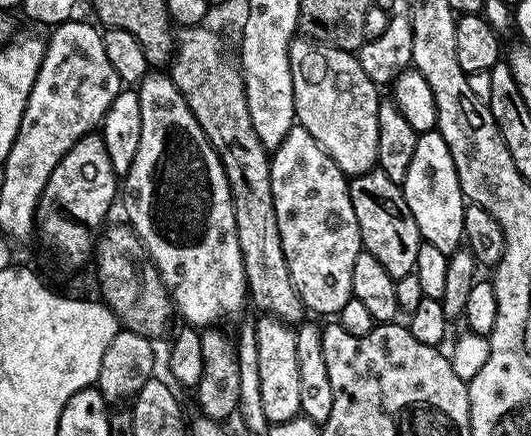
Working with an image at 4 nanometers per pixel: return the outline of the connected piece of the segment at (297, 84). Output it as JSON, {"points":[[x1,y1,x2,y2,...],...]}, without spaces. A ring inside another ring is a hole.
{"points":[[296,37,291,41,289,65,293,73,293,101,298,126,313,133,313,141,317,141,317,145,321,145,321,149,325,149,325,153,333,157,333,161,344,175,354,177,364,175,366,171,376,170,379,161,377,113,381,102,380,88,373,81,369,81,369,77,365,77,365,69,361,69,358,58,350,51,316,43,306,37]]}

